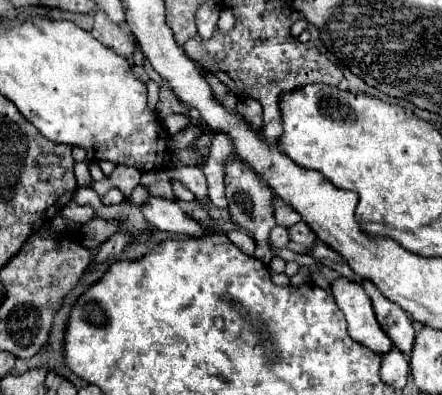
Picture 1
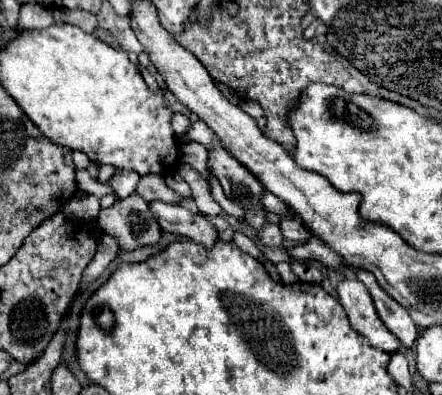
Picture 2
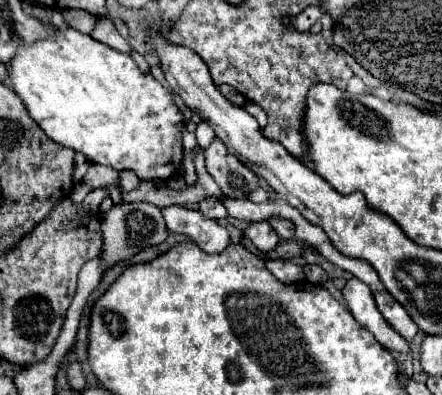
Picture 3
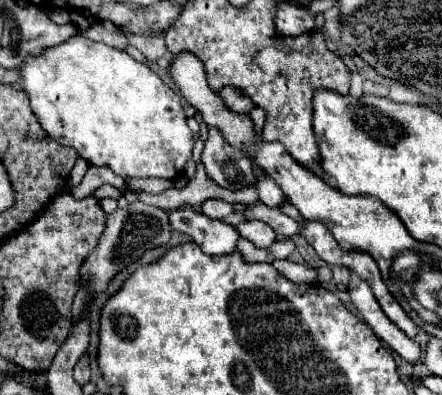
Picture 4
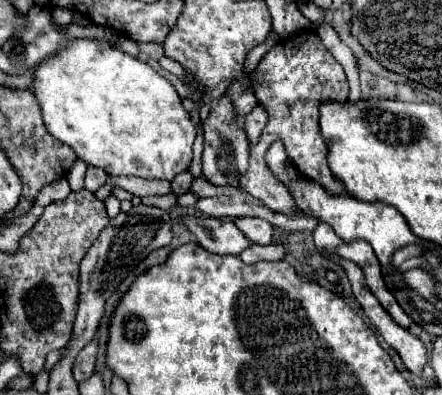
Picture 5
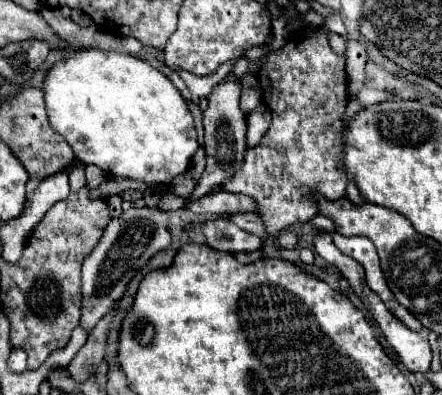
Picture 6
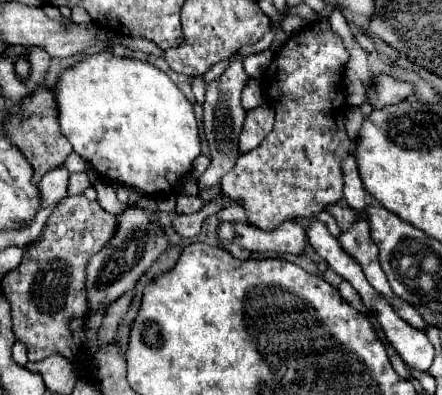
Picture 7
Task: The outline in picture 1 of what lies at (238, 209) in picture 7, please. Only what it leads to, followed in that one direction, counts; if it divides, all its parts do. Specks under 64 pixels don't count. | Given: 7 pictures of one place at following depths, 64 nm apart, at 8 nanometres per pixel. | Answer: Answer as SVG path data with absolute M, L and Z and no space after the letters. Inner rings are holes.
M274 226L272 234L270 234L270 242L272 242L274 248L286 248L290 244L288 230L284 226Z

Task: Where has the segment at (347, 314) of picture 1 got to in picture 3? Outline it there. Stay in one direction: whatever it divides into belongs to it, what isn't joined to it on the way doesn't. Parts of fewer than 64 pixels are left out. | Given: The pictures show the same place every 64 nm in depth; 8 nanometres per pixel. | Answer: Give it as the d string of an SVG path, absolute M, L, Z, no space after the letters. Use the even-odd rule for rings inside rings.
M352 278L346 282L346 286L342 288L342 296L348 304L350 314L354 316L354 320L366 328L386 350L398 350L398 352L408 352L410 346L408 342L388 326L388 322L382 318L382 314L376 308L376 302L372 298L370 288Z

